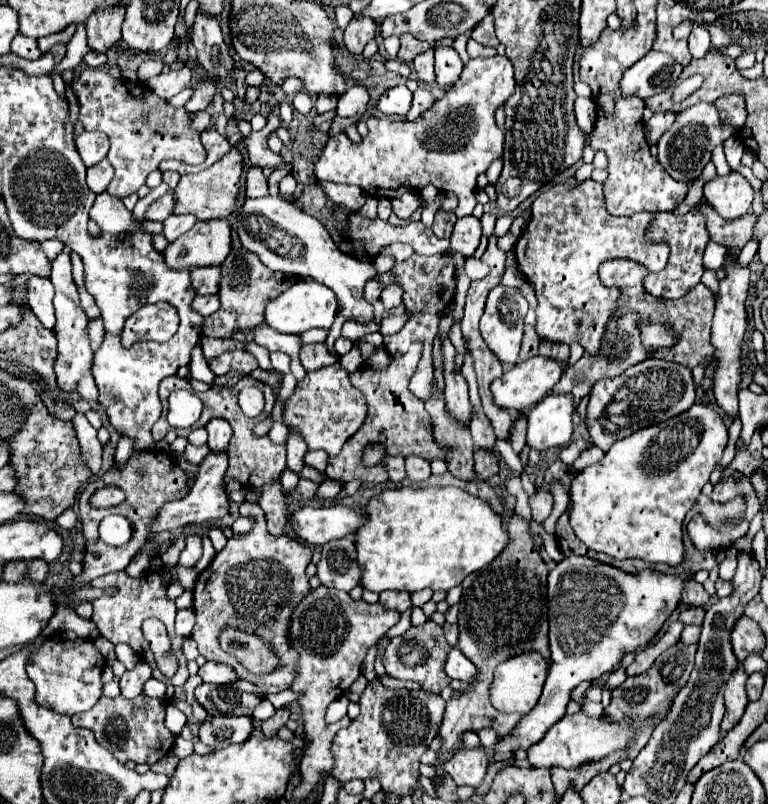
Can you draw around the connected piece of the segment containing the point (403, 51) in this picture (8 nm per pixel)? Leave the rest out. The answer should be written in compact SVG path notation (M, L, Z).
M402 35L400 37L400 51L398 51L398 61L404 61L404 63L412 63L412 59L418 55L418 53L424 53L426 49L434 47L432 43L426 43L426 41L418 41L414 39L412 35Z

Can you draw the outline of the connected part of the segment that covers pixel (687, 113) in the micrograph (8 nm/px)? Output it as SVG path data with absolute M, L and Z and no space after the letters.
M698 103L690 109L684 109L678 113L672 127L660 137L658 141L658 161L660 165L670 173L676 181L686 181L692 177L700 177L704 165L710 161L712 149L722 145L728 137L736 135L736 127L720 125L720 117L714 105L710 103Z

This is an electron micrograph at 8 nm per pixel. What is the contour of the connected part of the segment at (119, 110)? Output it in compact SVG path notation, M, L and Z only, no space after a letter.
M84 69L74 75L72 93L80 107L80 123L86 131L102 131L110 139L110 163L114 177L106 193L124 199L136 193L150 171L158 169L164 159L178 159L188 165L200 165L206 149L200 143L200 131L190 127L192 113L184 107L176 109L160 99L146 83L110 77L104 69Z

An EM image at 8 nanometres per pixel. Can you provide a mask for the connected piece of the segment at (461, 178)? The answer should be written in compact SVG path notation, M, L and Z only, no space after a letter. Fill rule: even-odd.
M496 55L496 57L490 57L490 59L470 59L470 61L468 61L468 63L464 65L464 71L462 71L462 75L460 75L460 79L458 79L458 81L456 81L456 83L454 83L454 85L452 85L452 87L450 87L448 91L446 91L446 95L444 95L442 99L438 99L438 101L436 101L436 103L434 103L434 105L432 105L430 109L426 109L426 111L424 111L424 113L422 113L422 115L420 115L420 117L418 117L416 121L406 121L406 119L398 119L398 117L370 117L370 119L368 119L368 123L366 123L370 131L368 131L368 135L366 135L366 137L364 137L364 139L362 139L360 143L354 143L354 141L350 141L350 139L348 139L348 137L346 137L344 133L338 133L338 135L334 135L334 137L330 137L330 141L328 141L328 145L324 147L324 153L322 153L322 157L318 159L318 173L316 173L316 177L318 177L318 181L332 181L332 183L348 183L348 185L358 185L358 187L360 187L360 189L362 189L364 193L368 193L368 195L376 195L376 197L400 197L402 193L408 193L408 191L412 191L412 193L418 193L418 191L422 189L422 185L428 185L428 183L432 183L432 185L434 185L434 187L436 187L438 191L450 191L450 193L454 193L454 195L456 195L456 197L460 199L460 203L458 203L458 209L456 209L456 215L458 215L458 217L466 217L466 215L470 215L470 213L472 213L472 209L476 207L476 197L474 197L474 189L476 189L476 177L478 177L480 173L484 173L484 171L488 169L488 165L490 165L490 163L492 163L494 159L498 159L498 157L502 157L502 145L504 145L504 133L502 133L502 131L500 131L500 129L496 127L496 121L494 121L494 113L496 113L496 109L498 109L498 107L502 107L502 105L504 105L504 103L508 101L508 97L512 95L512 91L515 90L515 87L516 87L516 80L514 76L514 69L512 69L512 63L510 63L510 61L506 59L506 57L502 57L502 55ZM396 119L398 119L398 121L402 121L402 143L396 143Z

